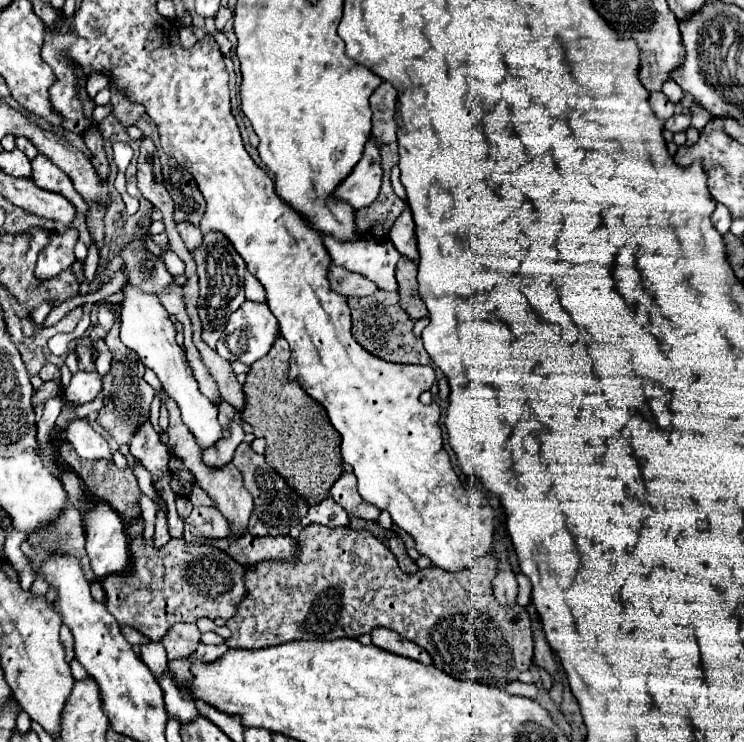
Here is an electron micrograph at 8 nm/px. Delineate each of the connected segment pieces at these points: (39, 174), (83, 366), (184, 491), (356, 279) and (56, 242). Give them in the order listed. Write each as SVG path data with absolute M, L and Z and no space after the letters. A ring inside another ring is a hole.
M38 154L36 160L30 160L32 162L32 174L30 178L44 190L52 190L52 192L58 192L62 196L66 196L74 208L82 214L88 212L88 204L84 202L84 198L74 190L72 186L72 180L58 168L54 166L46 156Z
M78 344L78 346L76 346L76 352L78 352L78 366L80 366L80 370L84 370L84 372L94 372L92 350L86 348L86 346L82 346L82 344Z
M184 470L184 472L174 472L174 474L172 474L172 490L174 490L176 494L188 496L190 490L192 490L192 486L194 486L194 476L192 476L188 470Z
M340 266L328 268L328 280L330 288L342 296L370 296L372 292L376 292L376 284L372 284L368 278L348 272Z
M74 226L48 230L48 234L50 234L50 242L44 250L40 250L34 268L38 280L50 280L58 276L62 270L68 270L76 260L74 244L78 240L78 230Z

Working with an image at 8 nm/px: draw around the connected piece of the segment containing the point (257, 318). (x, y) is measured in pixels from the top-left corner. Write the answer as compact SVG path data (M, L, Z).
M246 300L236 312L232 312L232 316L226 322L226 328L216 344L216 352L218 356L222 356L228 362L240 360L244 364L254 364L256 360L260 360L262 356L268 354L268 350L272 348L274 340L278 338L278 320L274 318L274 314L270 312L268 304L256 304Z

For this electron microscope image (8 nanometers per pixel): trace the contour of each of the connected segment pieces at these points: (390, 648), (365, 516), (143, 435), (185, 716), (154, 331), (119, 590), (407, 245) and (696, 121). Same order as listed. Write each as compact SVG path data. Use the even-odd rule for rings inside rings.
M376 628L372 634L372 644L386 650L386 652L392 652L392 654L398 654L398 656L404 656L404 658L410 658L410 660L416 660L416 662L422 662L422 664L432 664L432 658L428 656L426 650L420 650L420 646L412 644L410 640L402 638L400 634L388 630L388 628Z
M342 474L330 488L330 496L348 512L348 516L358 516L362 520L376 520L380 514L376 506L364 502L362 496L358 494L354 474Z
M144 420L144 424L140 424L140 428L136 430L136 436L132 436L128 444L134 458L142 460L142 466L150 470L154 480L160 478L164 472L170 472L168 470L170 452L160 442L160 436L154 432L150 420Z
M162 678L160 684L162 684L162 690L164 690L166 712L168 712L170 718L178 720L180 726L198 718L198 710L194 706L194 700L182 698L182 694L176 692L176 688L172 688L172 678Z
M128 282L122 286L122 294L124 294L124 300L120 302L120 306L122 306L122 328L120 328L122 342L138 354L140 362L146 368L156 372L158 380L162 382L162 388L178 402L182 420L190 428L190 432L196 436L198 444L202 448L210 448L222 436L222 428L216 418L218 408L210 400L206 400L204 394L200 394L196 380L192 376L192 368L188 366L188 360L184 356L184 350L176 344L176 328L170 320L170 314L160 304L158 294L140 292L140 288L134 288Z
M138 536L130 544L132 550L132 566L128 574L112 574L104 576L100 580L104 592L106 592L106 608L116 618L120 626L132 626L146 638L160 642L164 634L178 622L196 622L198 618L232 618L240 600L246 596L244 588L244 574L246 568L240 566L236 560L232 560L224 550L214 548L210 544L186 544L184 538L170 538L168 544L162 548L154 546L154 540L144 540L144 536Z
M404 208L404 212L396 218L390 236L392 244L402 256L408 256L410 260L418 262L418 248L416 248L416 234L414 234L414 220L410 208Z
M684 94L682 106L692 114L692 128L696 128L696 130L702 130L702 128L706 126L706 122L712 120L712 116L710 116L704 108L700 108L700 106L692 100L690 94Z

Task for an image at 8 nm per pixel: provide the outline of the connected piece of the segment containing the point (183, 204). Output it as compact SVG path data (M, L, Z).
M170 158L162 166L162 174L164 174L166 190L170 192L174 200L174 220L176 222L186 220L192 224L200 224L206 202L196 182L192 180L192 176L186 172L186 168L180 166L174 158Z

